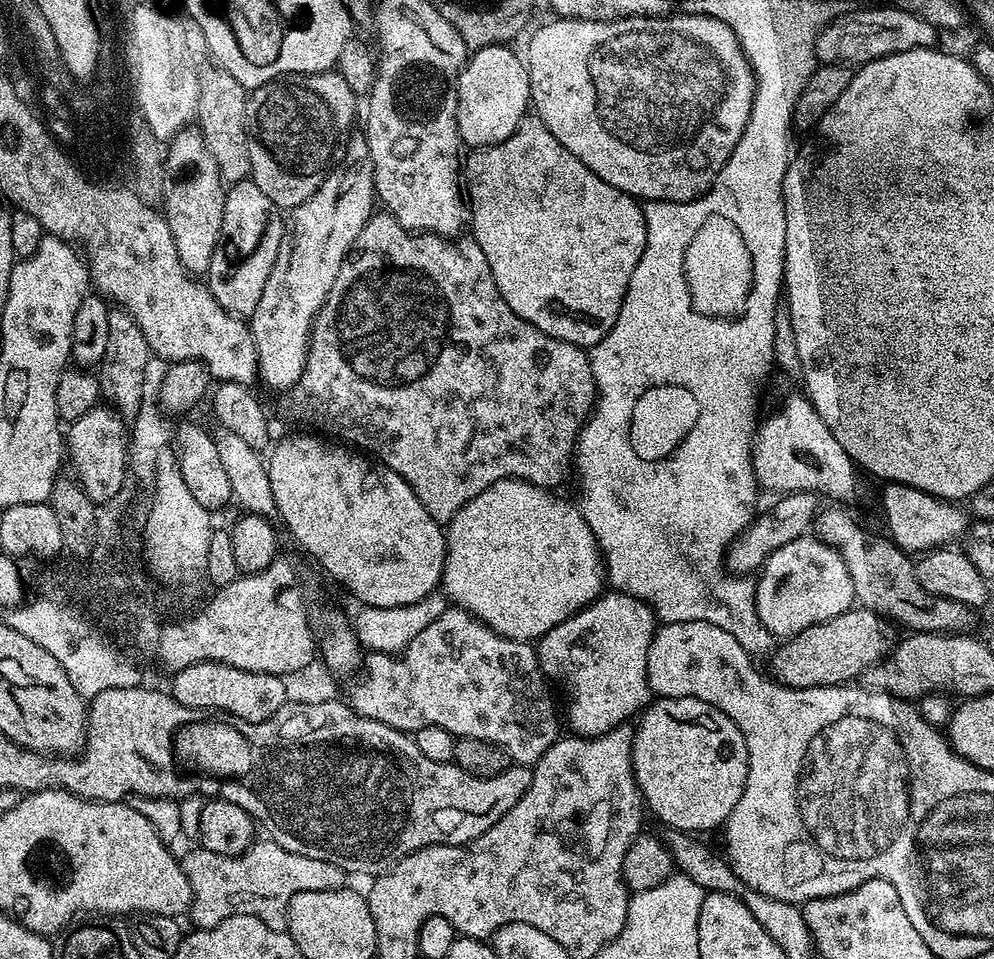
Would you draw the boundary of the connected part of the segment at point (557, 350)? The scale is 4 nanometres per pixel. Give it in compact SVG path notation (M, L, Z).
M373 214L366 222L362 234L358 234L352 243L347 258L338 270L338 278L334 278L334 286L330 286L330 294L312 323L308 361L302 378L290 389L291 396L293 414L302 423L309 424L312 427L309 429L329 432L324 434L371 454L384 467L394 470L394 474L401 476L410 490L414 490L418 502L426 506L430 518L444 526L458 514L458 510L462 510L462 506L466 506L474 497L482 494L482 490L494 486L494 482L499 480L528 480L549 490L555 489L555 484L562 483L568 472L570 476L576 454L576 440L592 415L597 394L589 353L576 344L547 336L530 322L518 318L518 314L514 314L514 310L510 310L502 298L494 282L490 262L486 262L486 254L482 254L475 240L413 234L394 217Z

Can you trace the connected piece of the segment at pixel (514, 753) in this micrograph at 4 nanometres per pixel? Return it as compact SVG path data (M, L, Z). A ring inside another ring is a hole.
M455 606L448 607L442 614L442 618L430 622L430 626L426 626L426 630L422 630L422 634L418 634L418 638L414 638L414 642L410 642L410 646L399 655L395 656L386 652L368 652L363 657L362 671L359 676L360 678L353 684L352 689L348 692L348 697L346 697L347 703L356 715L365 716L371 720L380 720L386 726L409 734L422 730L422 726L442 726L442 730L452 733L457 738L462 736L482 738L486 742L494 742L498 746L502 746L508 751L509 761L520 766L536 764L538 758L542 758L542 754L546 754L546 750L550 750L550 746L562 732L559 722L556 721L556 708L552 705L552 696L548 693L547 686L549 687L549 685L546 683L545 674L540 668L537 649L531 643L500 636L492 628L487 628L482 621L477 620L476 617L464 611L464 609Z

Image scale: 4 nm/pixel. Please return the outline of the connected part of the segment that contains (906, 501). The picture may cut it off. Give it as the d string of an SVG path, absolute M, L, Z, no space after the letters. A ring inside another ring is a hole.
M891 482L883 485L880 504L884 507L884 520L888 523L887 535L893 544L909 554L923 554L933 548L951 545L968 528L970 516L959 503L941 500L917 488Z

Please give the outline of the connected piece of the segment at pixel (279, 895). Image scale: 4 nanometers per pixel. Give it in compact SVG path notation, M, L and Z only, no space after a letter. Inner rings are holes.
M271 838L262 840L253 843L252 847L247 848L240 856L214 854L210 849L203 846L196 846L193 852L188 852L182 856L184 873L190 882L190 890L192 891L190 917L192 916L193 925L196 928L213 928L226 918L246 914L258 918L262 922L266 922L266 926L282 932L288 927L288 907L290 906L290 898L294 898L294 894L345 887L346 873L334 862L326 862L318 858L306 858L306 854L294 854L275 844Z

